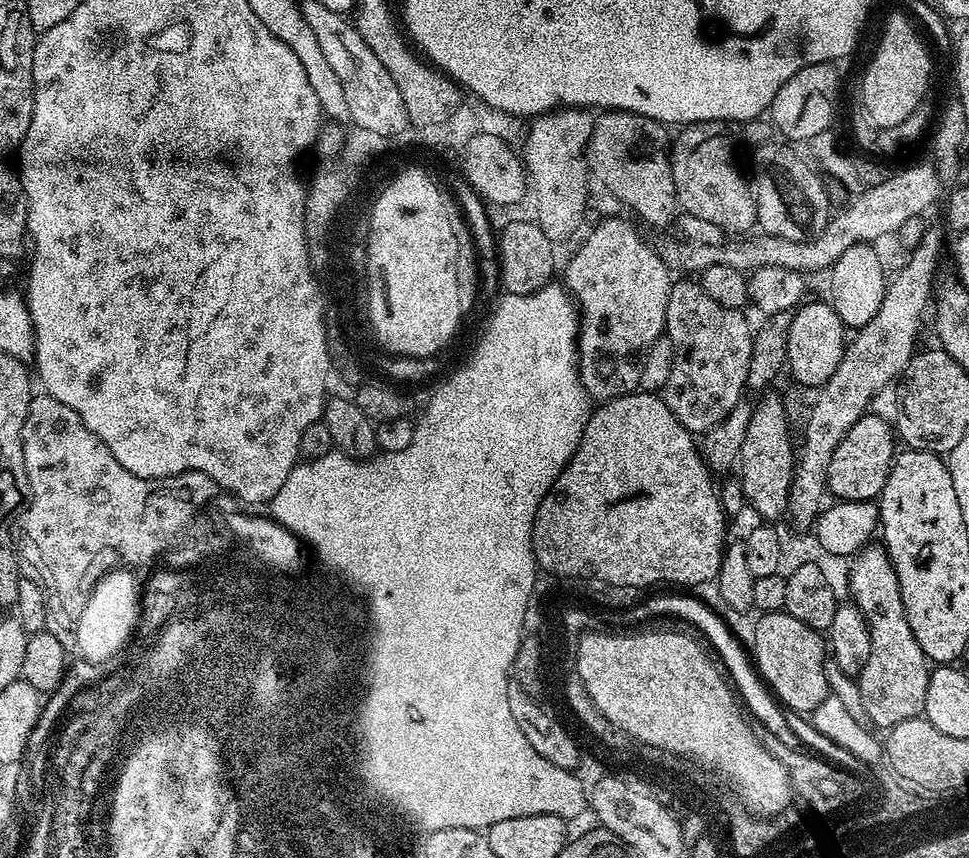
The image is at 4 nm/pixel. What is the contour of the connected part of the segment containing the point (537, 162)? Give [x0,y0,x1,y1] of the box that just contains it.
[522,107,596,244]

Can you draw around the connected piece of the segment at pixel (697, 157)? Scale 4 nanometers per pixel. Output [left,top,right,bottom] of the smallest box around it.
[670,120,758,234]

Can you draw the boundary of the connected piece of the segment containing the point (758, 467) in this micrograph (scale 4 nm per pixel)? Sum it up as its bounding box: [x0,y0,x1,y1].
[738,390,796,522]

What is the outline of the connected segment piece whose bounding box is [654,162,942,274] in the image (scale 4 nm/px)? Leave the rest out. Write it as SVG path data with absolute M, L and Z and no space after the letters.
M912 164L901 172L893 171L886 178L886 182L873 188L865 188L863 192L853 195L848 208L842 209L837 216L835 213L822 230L822 234L810 240L787 240L781 236L759 234L760 236L741 239L744 240L742 242L729 241L718 246L698 246L688 243L687 240L671 240L670 237L664 236L668 234L660 234L657 235L660 237L654 240L654 247L658 258L662 258L669 270L673 273L680 272L676 274L699 274L710 266L734 266L745 274L762 266L782 266L786 270L801 274L827 273L832 264L838 262L838 258L842 258L846 250L850 250L850 246L872 244L891 232L892 235L899 233L900 227L910 222L910 218L924 216L927 208L936 199L941 199L940 195L942 196L942 189L934 164Z

